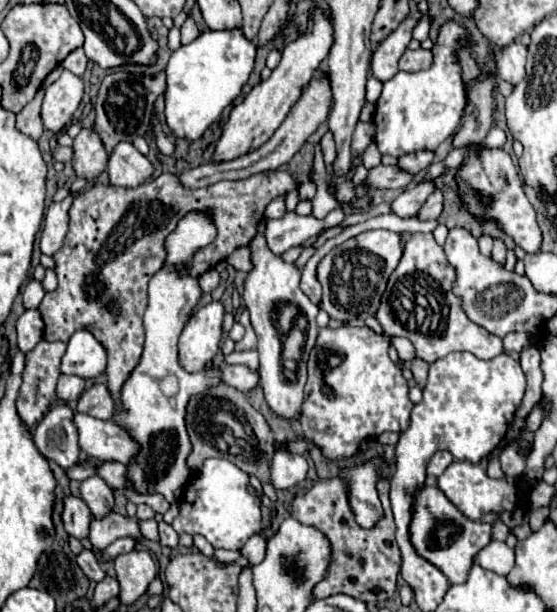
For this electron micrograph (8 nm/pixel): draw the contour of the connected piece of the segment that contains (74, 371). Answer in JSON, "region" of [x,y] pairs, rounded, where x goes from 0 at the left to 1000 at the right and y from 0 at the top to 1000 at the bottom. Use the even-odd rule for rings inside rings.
{"region":[[[153,538],[135,541],[120,557],[120,574],[110,587],[110,609],[145,619],[174,616],[192,600],[189,567]]]}

